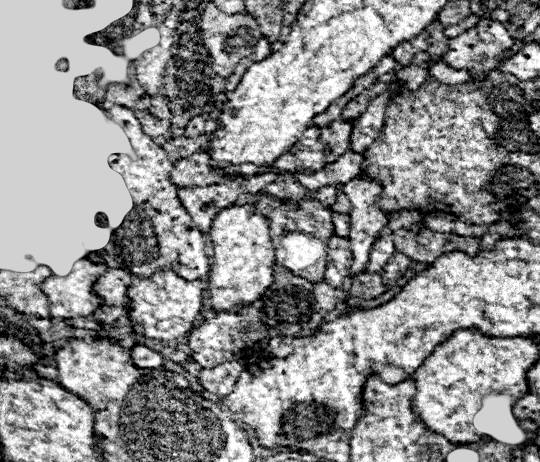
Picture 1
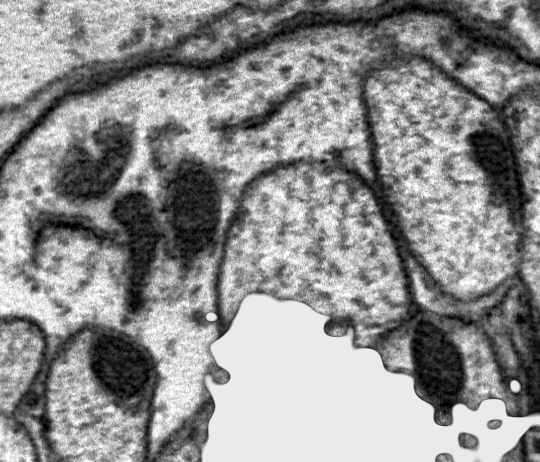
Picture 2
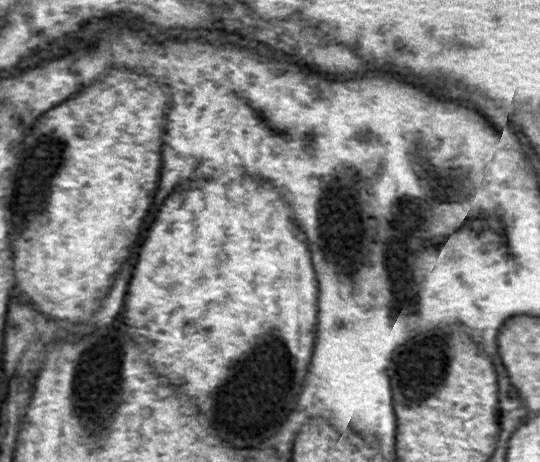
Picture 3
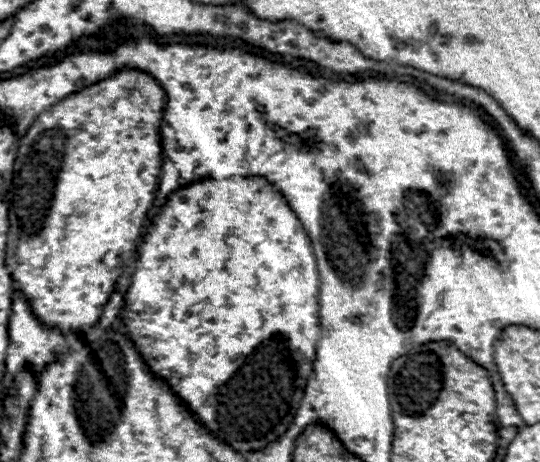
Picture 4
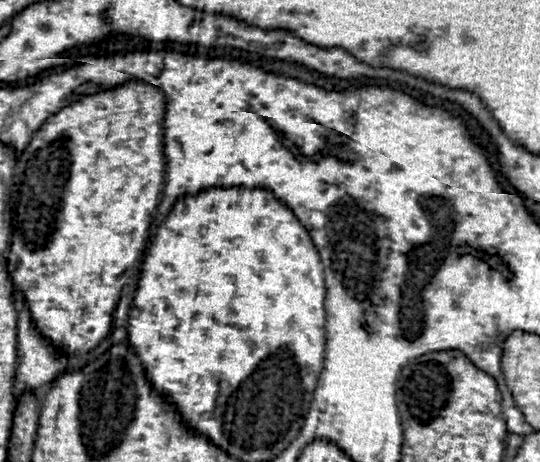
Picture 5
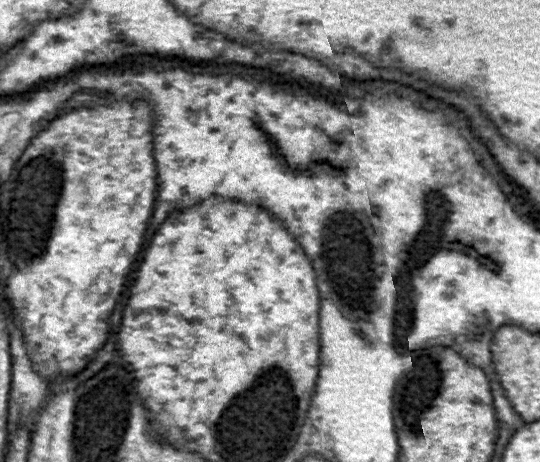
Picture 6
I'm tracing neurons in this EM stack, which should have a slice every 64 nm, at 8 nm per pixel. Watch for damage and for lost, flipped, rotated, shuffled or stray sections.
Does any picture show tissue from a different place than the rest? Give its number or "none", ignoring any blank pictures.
1

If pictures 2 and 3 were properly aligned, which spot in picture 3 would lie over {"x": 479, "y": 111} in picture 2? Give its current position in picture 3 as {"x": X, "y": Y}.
{"x": 57, "y": 118}

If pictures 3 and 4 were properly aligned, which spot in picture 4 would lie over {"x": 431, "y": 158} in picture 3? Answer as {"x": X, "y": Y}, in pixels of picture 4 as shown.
{"x": 434, "y": 151}

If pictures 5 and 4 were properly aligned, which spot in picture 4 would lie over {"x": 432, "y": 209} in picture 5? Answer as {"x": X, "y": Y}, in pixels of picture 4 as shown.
{"x": 425, "y": 207}

